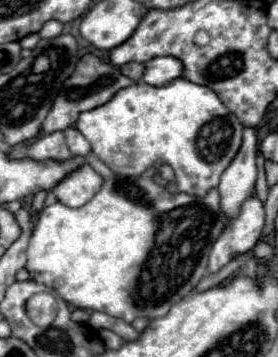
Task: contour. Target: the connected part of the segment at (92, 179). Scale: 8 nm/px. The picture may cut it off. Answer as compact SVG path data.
M85 164L79 170L71 172L67 178L63 178L63 182L55 186L53 194L61 204L79 208L87 204L87 200L91 200L91 196L95 196L95 192L99 192L101 186L103 178L89 164Z

